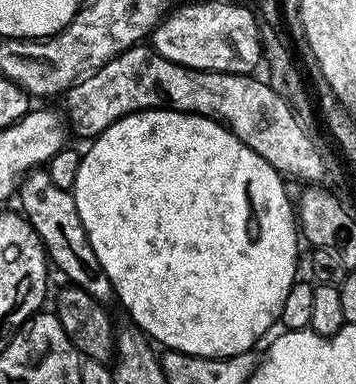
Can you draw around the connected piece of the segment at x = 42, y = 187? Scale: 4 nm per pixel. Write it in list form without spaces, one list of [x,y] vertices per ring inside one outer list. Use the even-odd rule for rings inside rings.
[[[35,168],[22,179],[17,191],[16,202],[19,202],[21,213],[29,220],[30,227],[38,233],[42,247],[46,249],[47,259],[66,277],[65,281],[78,286],[92,300],[103,304],[115,301],[114,289],[100,268],[100,260],[96,260],[96,252],[92,252],[92,244],[88,240],[88,232],[84,232],[84,224],[80,224],[80,212],[76,212],[76,200],[69,190],[56,188],[45,168]]]

